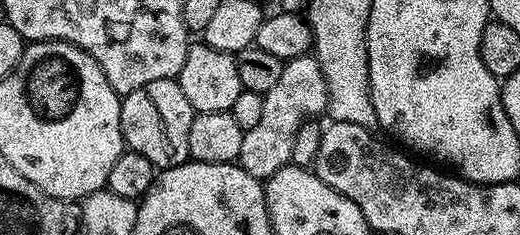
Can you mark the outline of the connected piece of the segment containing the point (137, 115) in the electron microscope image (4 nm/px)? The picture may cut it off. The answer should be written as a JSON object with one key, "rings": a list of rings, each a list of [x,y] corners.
{"rings":[[[177,79],[148,82],[140,90],[132,90],[122,101],[122,139],[131,152],[144,154],[155,169],[171,168],[190,160],[188,130],[192,130],[194,107],[184,98],[184,90]]]}

